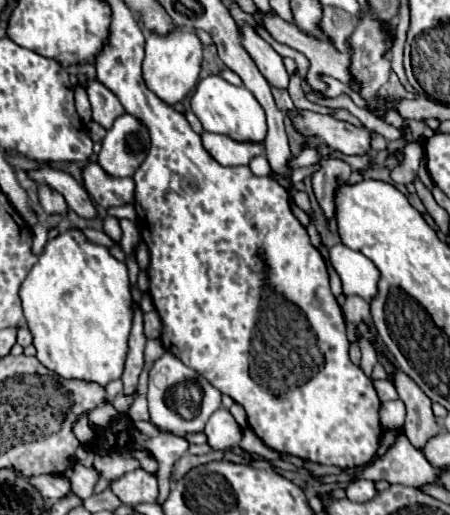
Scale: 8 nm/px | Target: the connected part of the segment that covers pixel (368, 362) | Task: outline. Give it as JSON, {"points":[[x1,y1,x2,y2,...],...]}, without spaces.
{"points":[[358,335,358,343,360,343,360,349,362,349,360,367,362,367,362,371,364,371,366,375,370,375,370,373,372,373,372,367,376,365,376,353,374,353,372,345,370,345,364,337,360,337,360,335]]}

